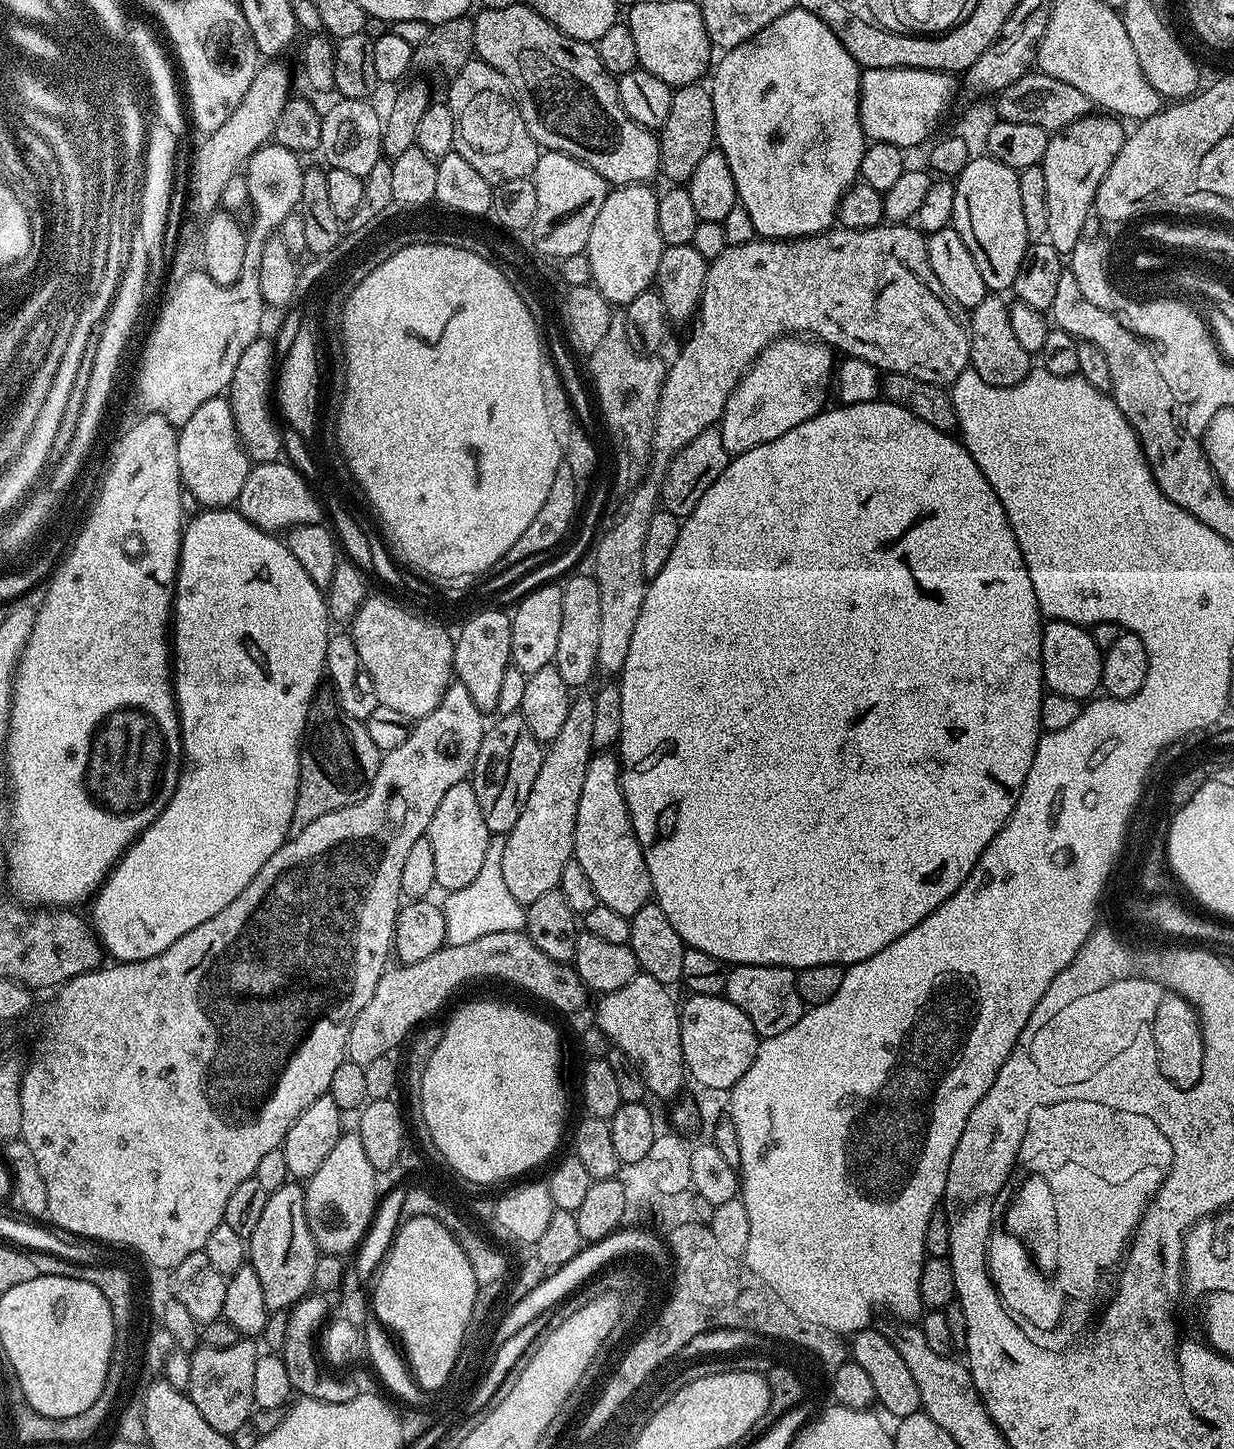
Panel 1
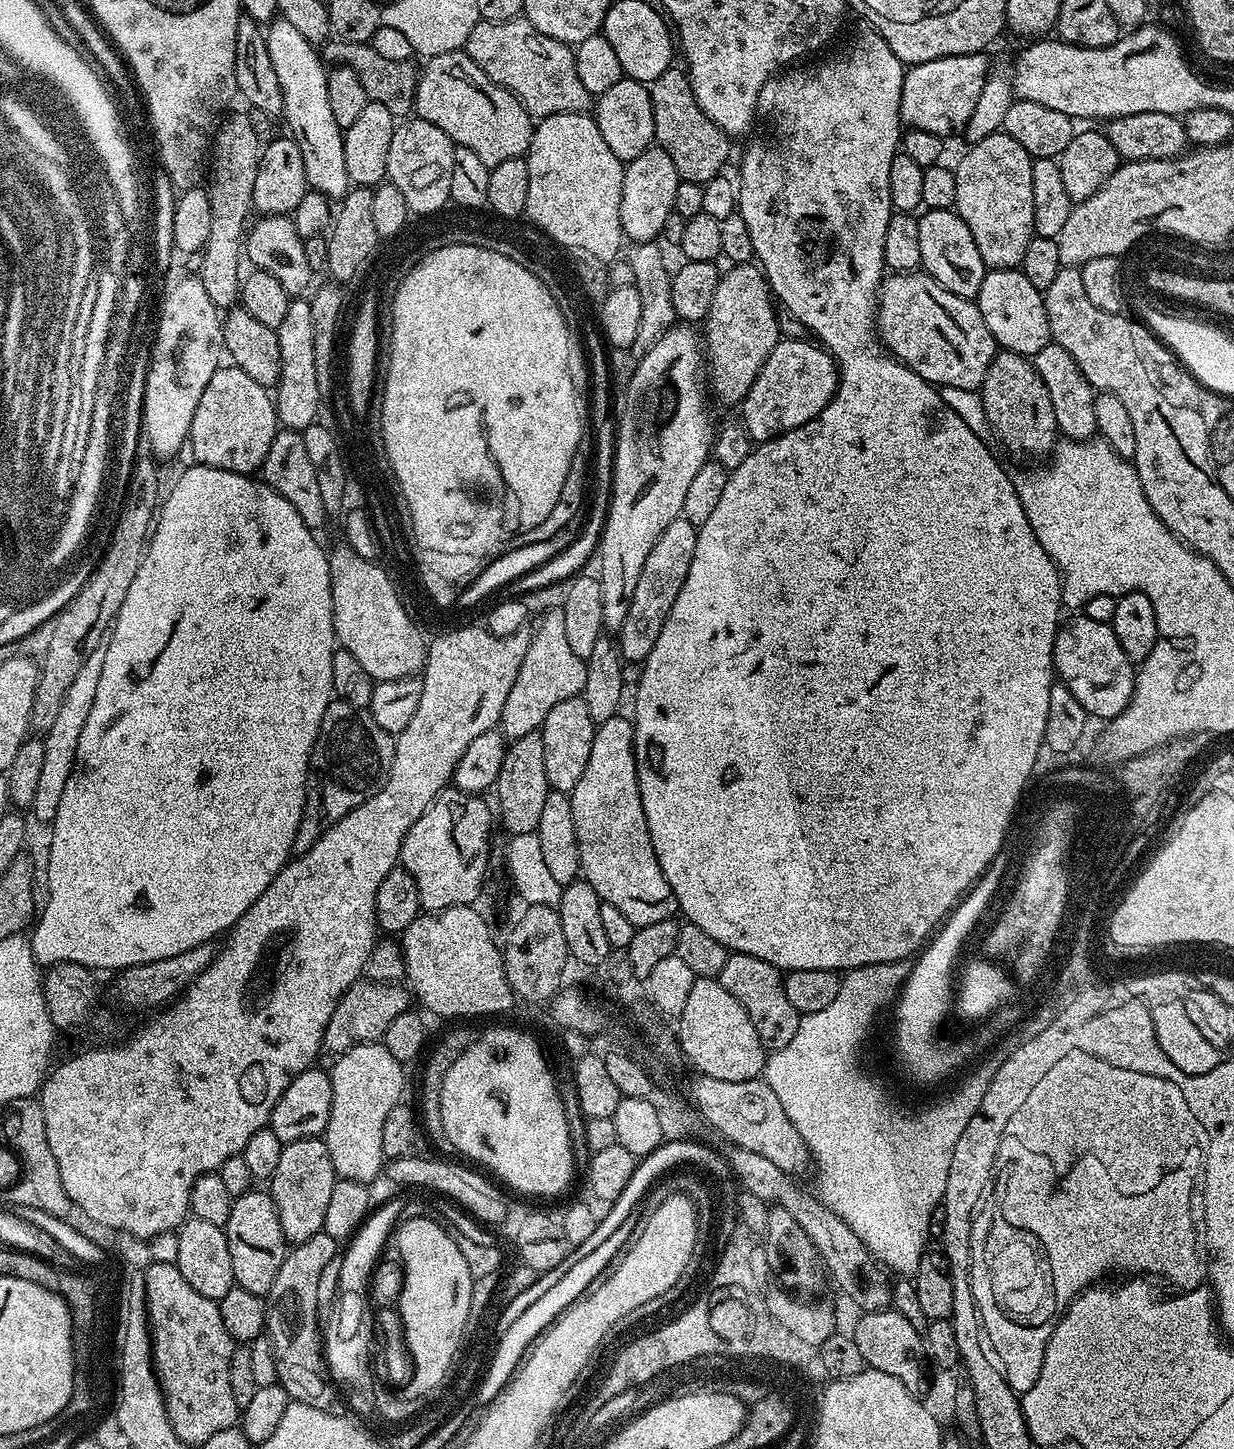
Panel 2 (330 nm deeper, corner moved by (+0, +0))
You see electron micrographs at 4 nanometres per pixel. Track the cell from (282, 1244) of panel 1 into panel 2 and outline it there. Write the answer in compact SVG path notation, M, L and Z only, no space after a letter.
M323 1139L299 1140L284 1146L282 1158L278 1158L278 1170L274 1170L270 1181L270 1195L276 1204L284 1239L289 1245L306 1242L306 1238L314 1238L314 1234L321 1232L326 1206L337 1179L330 1150Z

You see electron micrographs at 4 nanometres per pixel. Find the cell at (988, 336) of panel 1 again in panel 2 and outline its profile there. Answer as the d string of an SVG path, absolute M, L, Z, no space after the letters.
M997 351L995 358L990 362L990 370L986 370L986 378L980 383L978 395L984 404L985 421L1014 455L1047 457L1051 453L1058 440L1054 406L1050 406L1050 394L1046 390L1046 382L1042 382L1038 370L1029 357L1017 352Z

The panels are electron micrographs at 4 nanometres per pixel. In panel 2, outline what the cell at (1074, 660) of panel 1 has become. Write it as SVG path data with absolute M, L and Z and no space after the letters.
M1076 614L1073 620L1065 619L1057 627L1056 641L1052 647L1052 666L1059 683L1064 684L1078 698L1080 705L1088 711L1089 716L1114 718L1132 697L1136 685L1137 669L1134 661L1126 658L1111 623L1094 622L1083 614Z

